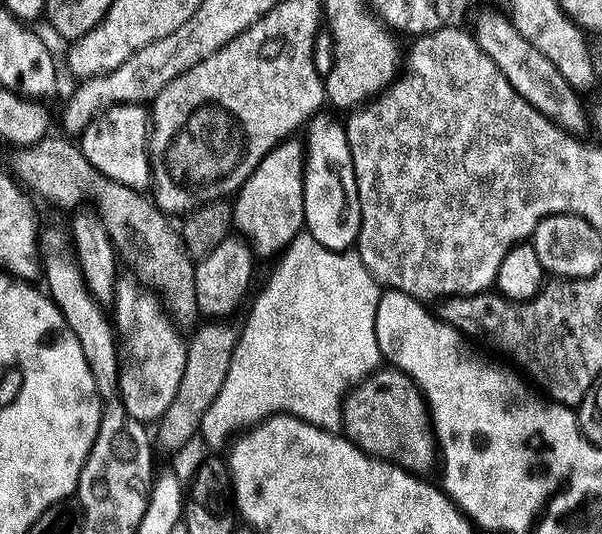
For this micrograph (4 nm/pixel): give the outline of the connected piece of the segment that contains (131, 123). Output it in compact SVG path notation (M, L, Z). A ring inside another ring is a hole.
M111 104L95 116L78 136L82 154L106 178L137 190L144 190L152 183L148 161L148 130L150 112L143 104Z

